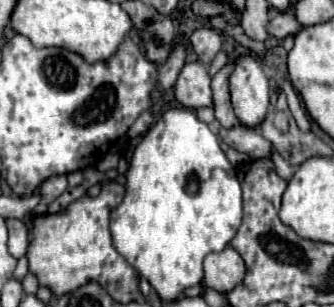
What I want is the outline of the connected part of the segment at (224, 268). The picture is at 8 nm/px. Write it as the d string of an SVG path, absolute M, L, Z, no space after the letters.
M227 245L219 253L209 253L205 257L205 279L203 283L215 291L231 291L245 277L245 263L241 255Z

